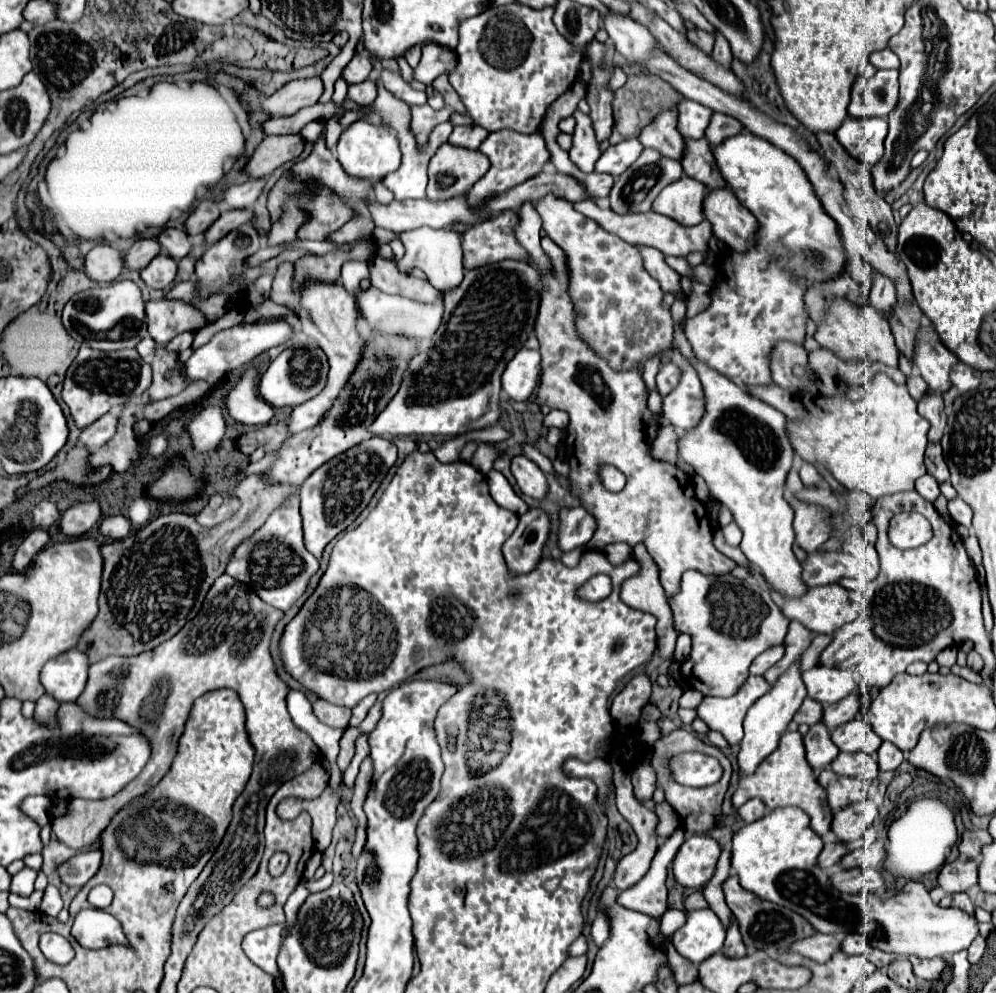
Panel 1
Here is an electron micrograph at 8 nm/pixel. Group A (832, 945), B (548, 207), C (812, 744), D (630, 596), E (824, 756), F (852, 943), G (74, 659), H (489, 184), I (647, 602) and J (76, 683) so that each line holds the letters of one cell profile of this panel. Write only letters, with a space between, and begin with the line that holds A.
A
B
C E
D I
F
G J
H

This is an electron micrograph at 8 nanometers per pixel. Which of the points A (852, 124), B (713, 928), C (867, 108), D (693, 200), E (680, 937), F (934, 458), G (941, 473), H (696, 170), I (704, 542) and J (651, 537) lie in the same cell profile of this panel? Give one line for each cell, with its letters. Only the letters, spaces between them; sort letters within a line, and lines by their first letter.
A
B E
C
D
F G
H
I J

